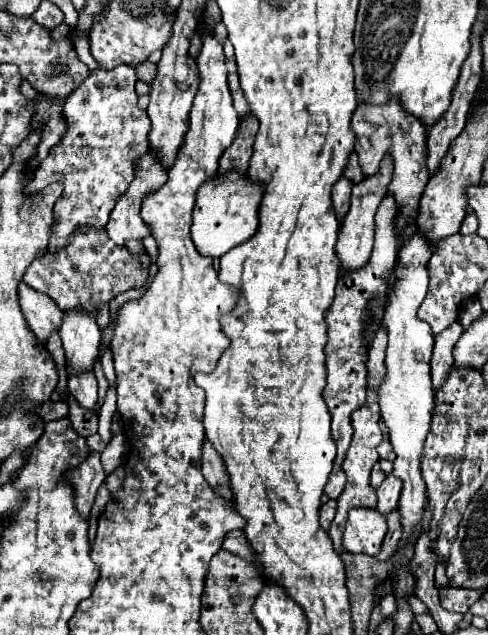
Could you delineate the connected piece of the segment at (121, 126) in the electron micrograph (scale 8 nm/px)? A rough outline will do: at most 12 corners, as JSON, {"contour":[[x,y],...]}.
{"contour":[[96,68],[68,96],[70,128],[34,196],[64,184],[50,252],[102,230],[148,154],[136,70]]}

